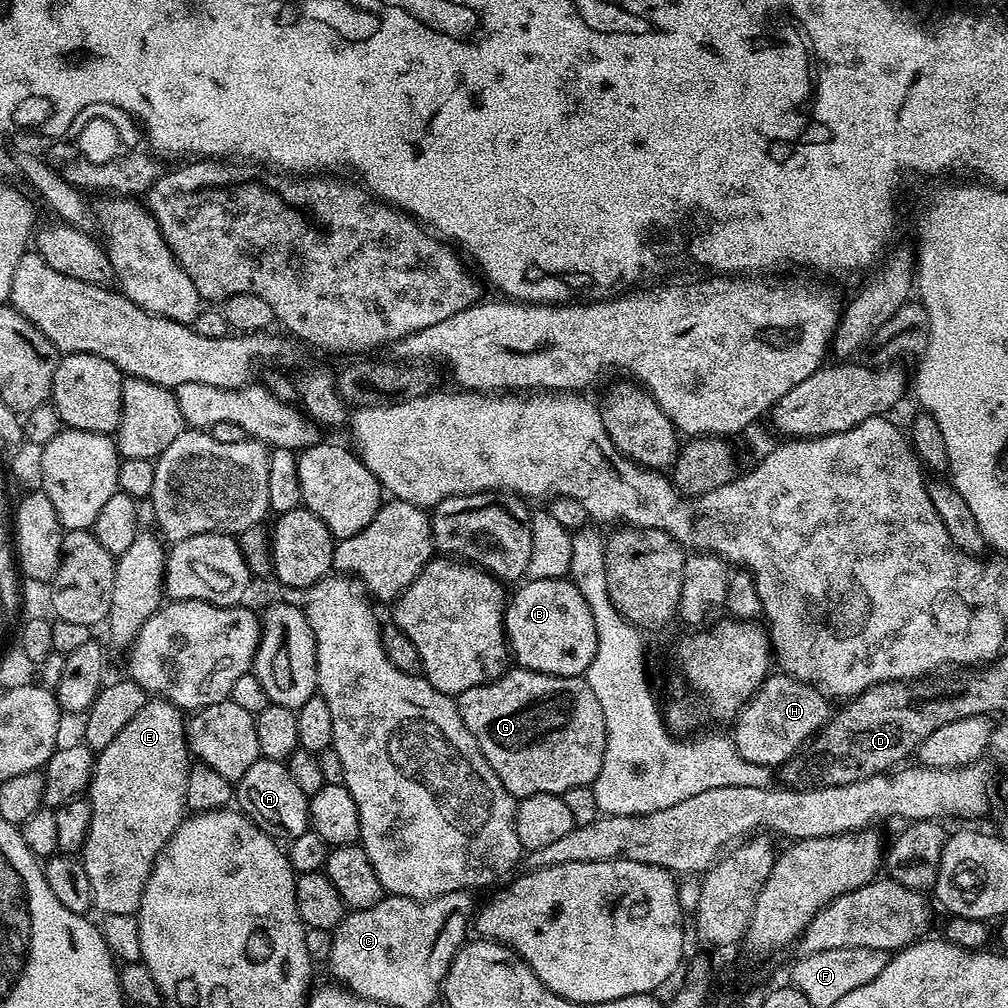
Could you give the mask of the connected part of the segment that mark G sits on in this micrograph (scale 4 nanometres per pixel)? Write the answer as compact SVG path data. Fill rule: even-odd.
M519 666L513 667L513 669L513 672L506 673L507 671L505 671L503 674L497 675L495 680L474 686L459 696L460 717L462 722L466 722L466 730L470 730L470 734L474 734L486 762L490 762L490 766L494 770L494 774L498 774L502 786L514 798L523 798L534 794L559 796L569 794L568 792L574 791L575 788L585 787L584 789L587 789L598 778L599 770L602 769L603 754L606 753L606 724L603 721L602 707L599 706L598 700L594 696L594 690L590 688L584 676L555 676L554 674L531 672Z

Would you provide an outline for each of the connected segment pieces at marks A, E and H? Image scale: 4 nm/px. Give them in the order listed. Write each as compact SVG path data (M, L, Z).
M256 760L254 766L250 766L250 770L246 770L246 774L234 784L234 800L239 811L273 838L291 838L309 831L308 798L302 794L294 778L290 778L287 763L278 760Z
M159 698L149 699L148 703L142 706L142 710L138 710L138 714L134 714L134 718L130 718L129 724L118 733L118 738L114 738L114 742L110 742L110 746L106 746L106 750L102 750L95 757L94 767L92 770L92 783L89 784L86 793L86 799L88 803L92 805L92 817L90 818L90 830L84 839L82 863L86 870L86 878L90 878L92 902L97 913L100 911L100 914L108 916L133 915L139 912L140 903L142 902L142 894L146 890L146 882L150 878L154 862L158 858L160 851L168 844L169 838L176 833L176 828L180 825L181 820L185 819L186 778L188 777L189 767L190 753L186 737L185 713L170 701Z
M770 674L756 693L736 713L730 739L735 750L749 762L779 766L800 751L830 718L829 697L787 674Z

